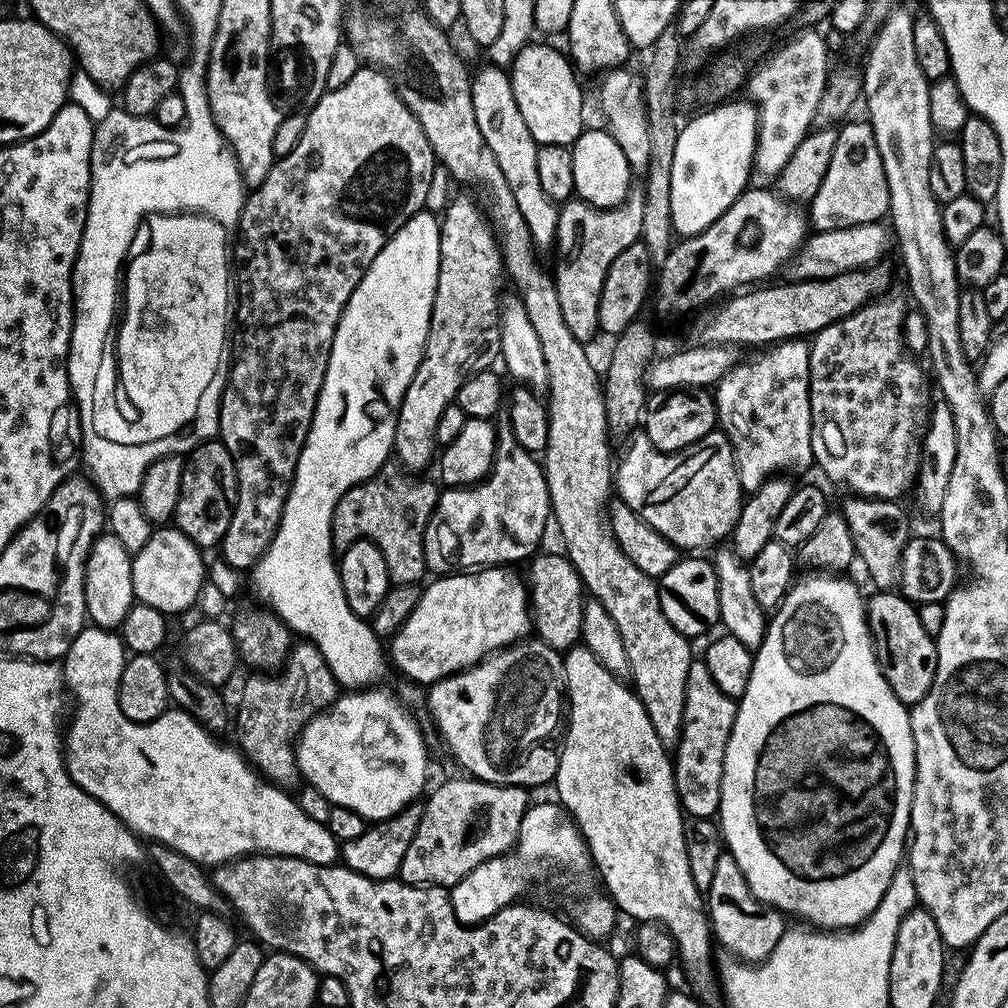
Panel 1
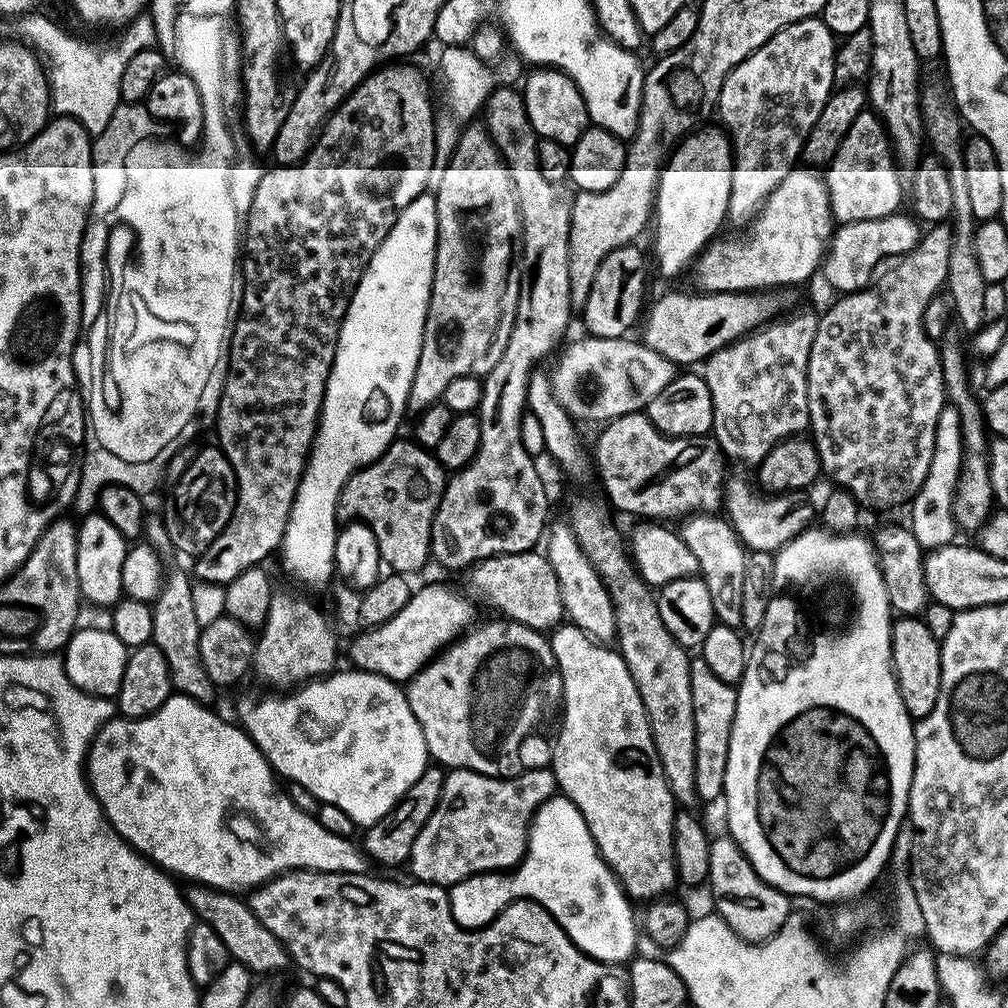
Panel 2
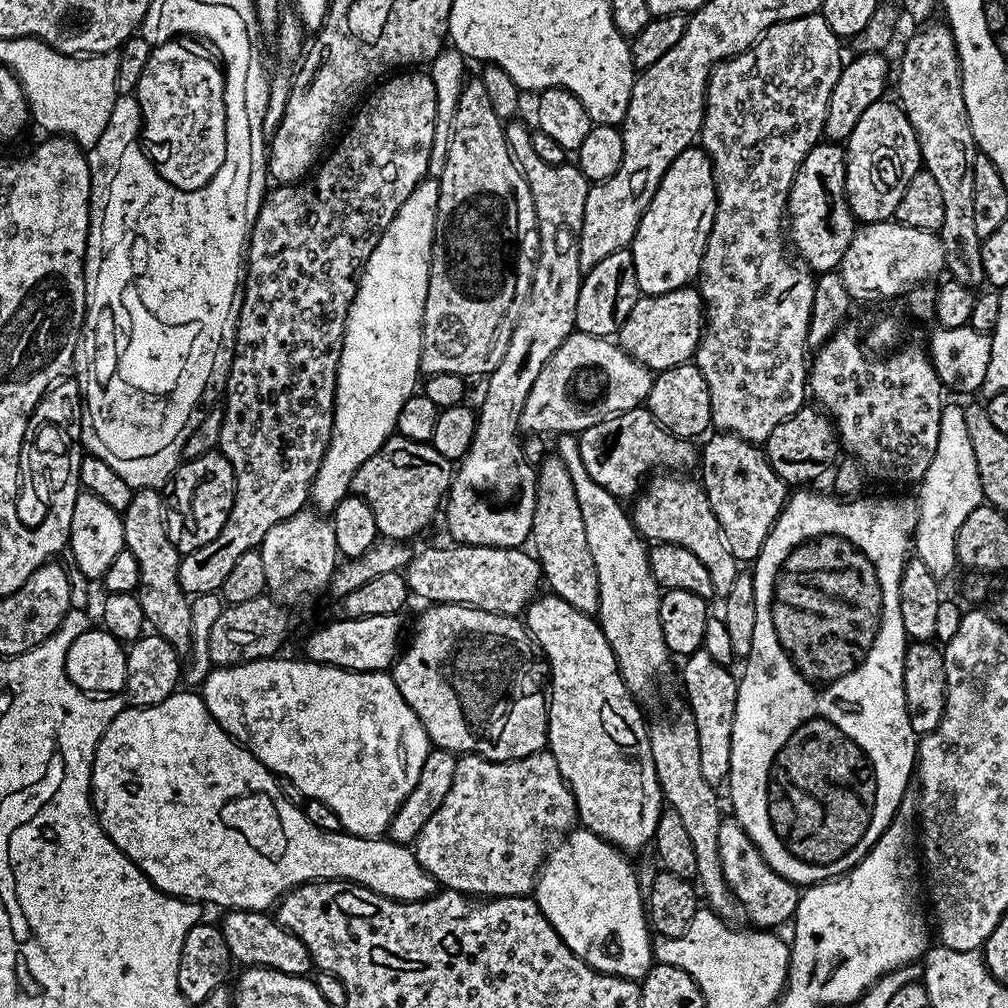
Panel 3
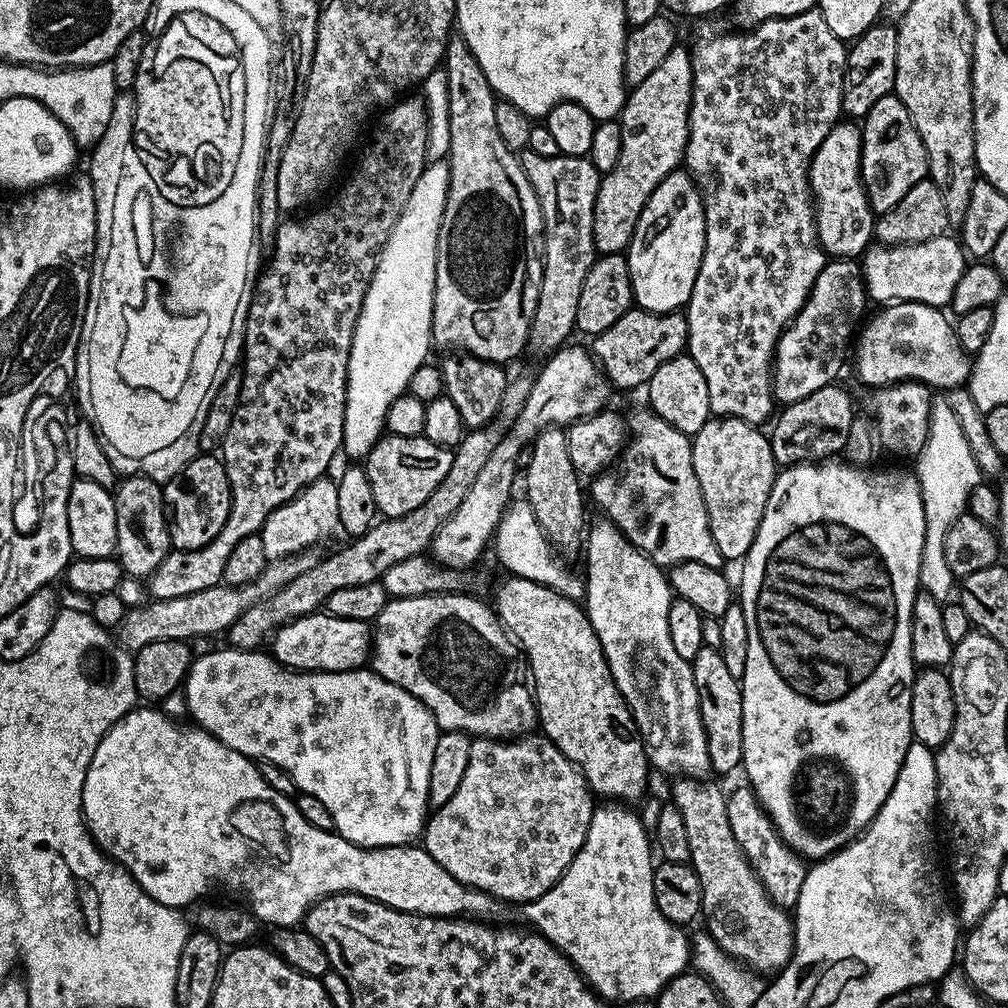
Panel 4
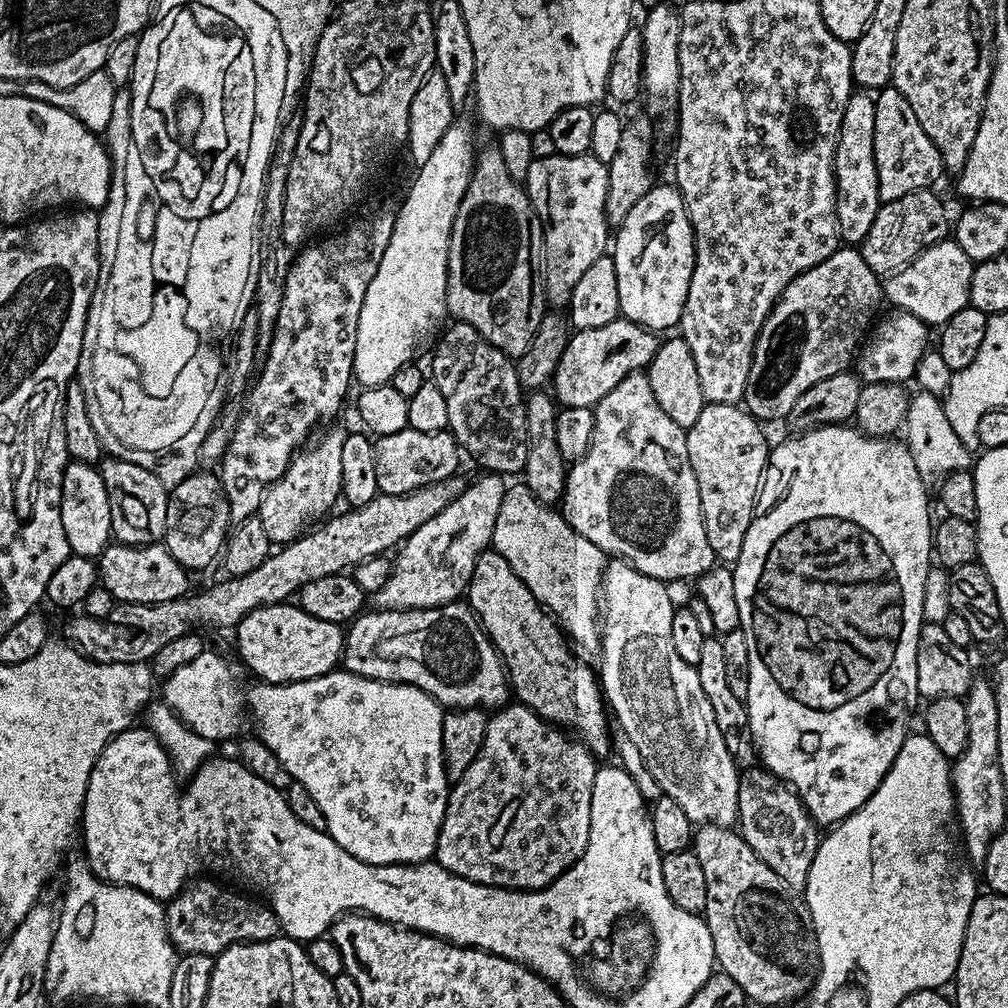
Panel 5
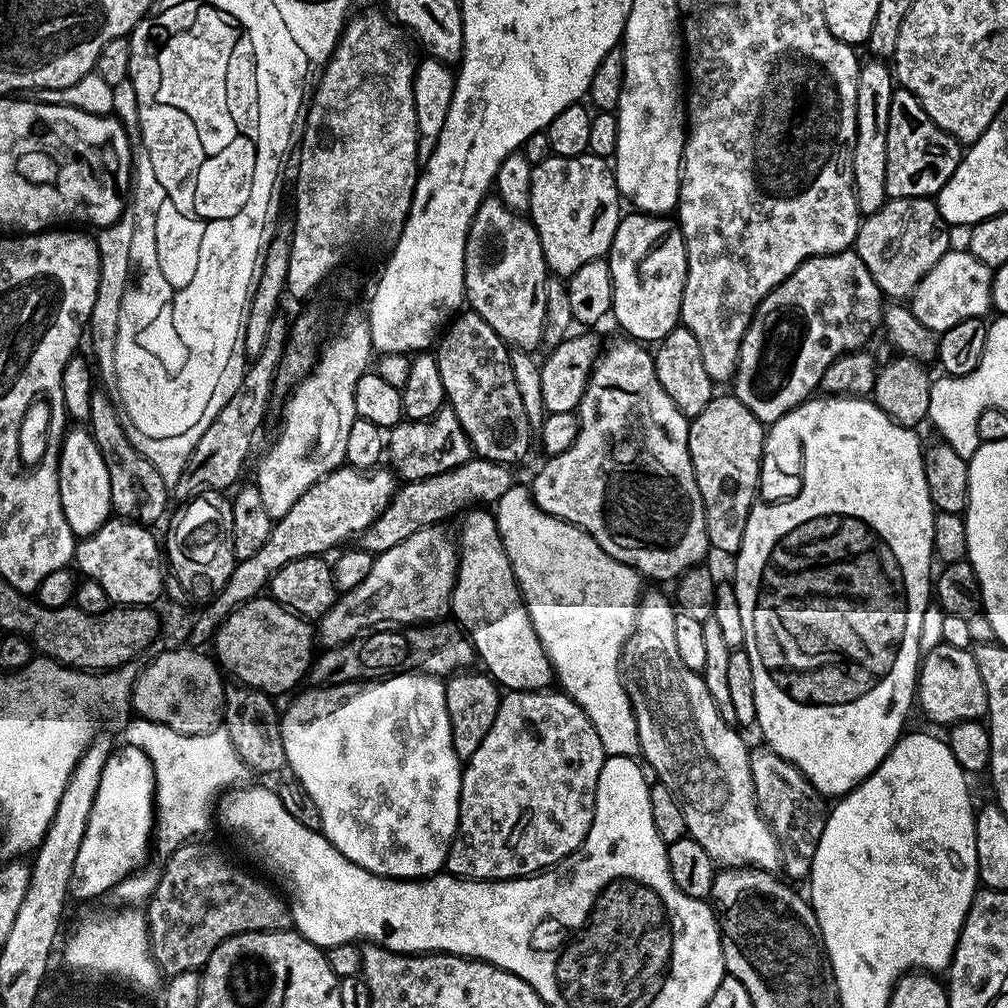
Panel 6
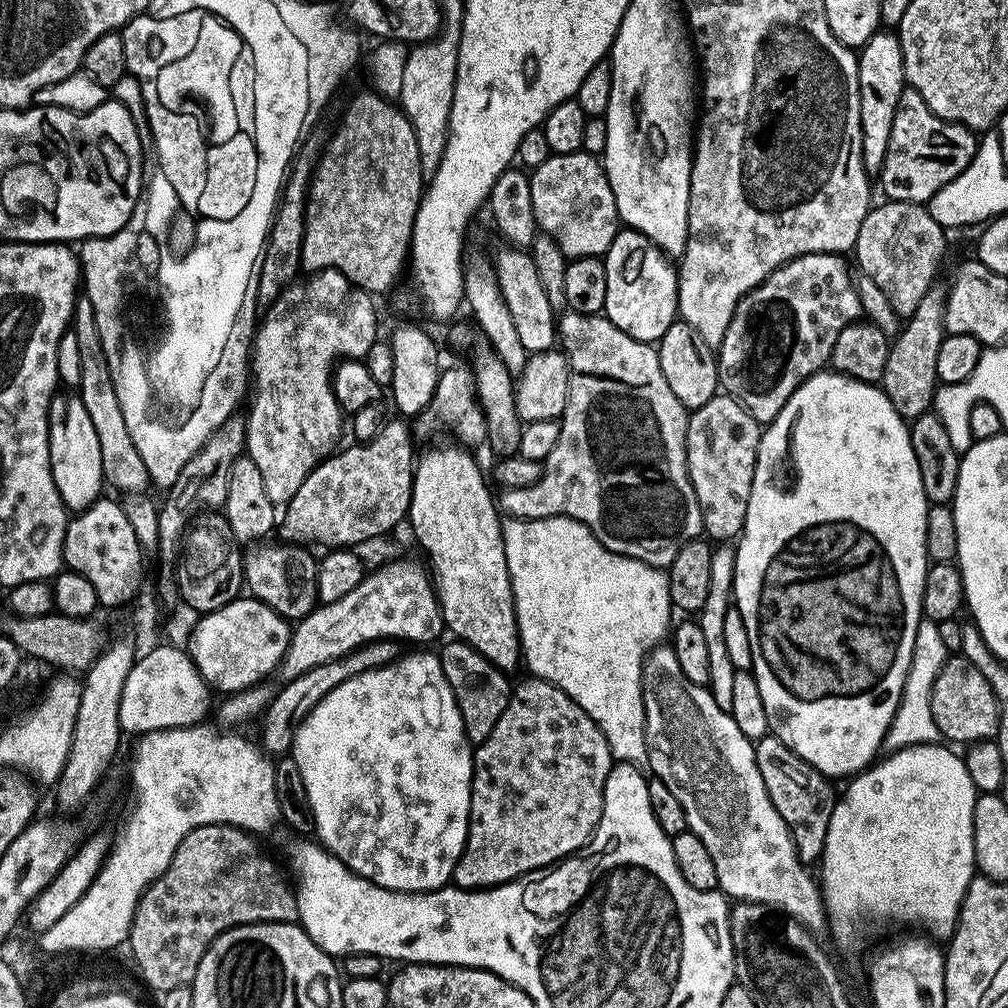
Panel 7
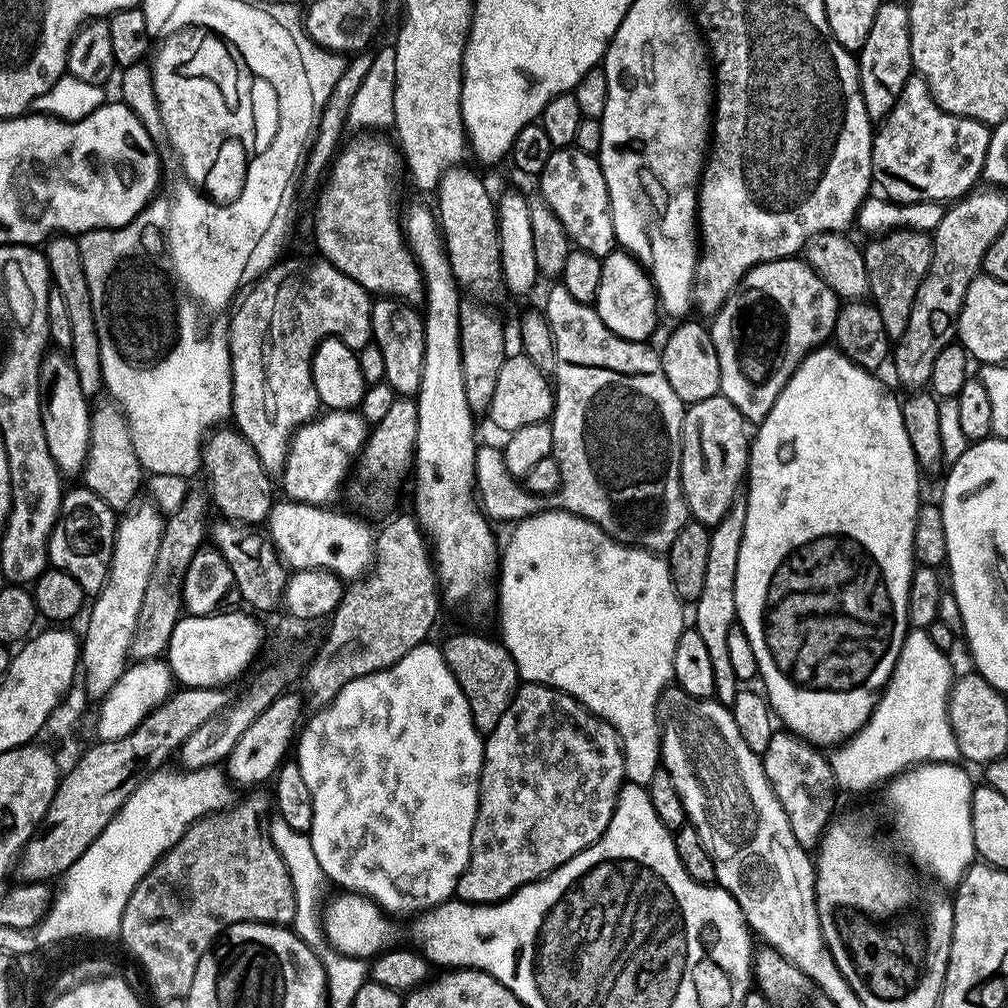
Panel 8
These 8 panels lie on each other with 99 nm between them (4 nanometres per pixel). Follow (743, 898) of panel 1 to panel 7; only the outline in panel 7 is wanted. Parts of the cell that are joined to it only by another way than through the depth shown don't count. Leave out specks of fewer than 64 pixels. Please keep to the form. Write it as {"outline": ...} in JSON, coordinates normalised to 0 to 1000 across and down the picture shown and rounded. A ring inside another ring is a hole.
{"outline":[[[760,729],[749,735],[748,741],[752,768],[756,768],[756,776],[760,776],[760,788],[764,788],[768,804],[776,808],[776,815],[780,815],[784,823],[792,851],[800,859],[809,858],[817,848],[819,823],[823,823],[823,812],[831,793],[830,783],[825,783],[826,775],[792,752],[792,748],[788,748],[771,730]]]}

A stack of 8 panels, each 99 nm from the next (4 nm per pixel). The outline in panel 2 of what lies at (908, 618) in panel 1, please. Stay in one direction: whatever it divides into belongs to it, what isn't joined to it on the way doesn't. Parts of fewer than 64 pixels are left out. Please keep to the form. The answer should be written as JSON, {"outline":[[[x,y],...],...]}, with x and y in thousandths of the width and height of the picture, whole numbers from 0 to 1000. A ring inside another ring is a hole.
{"outline":[[[893,611],[885,617],[885,664],[889,667],[889,680],[895,696],[906,715],[914,714],[927,696],[931,696],[931,685],[935,681],[934,636],[919,625],[916,614],[907,611]]]}

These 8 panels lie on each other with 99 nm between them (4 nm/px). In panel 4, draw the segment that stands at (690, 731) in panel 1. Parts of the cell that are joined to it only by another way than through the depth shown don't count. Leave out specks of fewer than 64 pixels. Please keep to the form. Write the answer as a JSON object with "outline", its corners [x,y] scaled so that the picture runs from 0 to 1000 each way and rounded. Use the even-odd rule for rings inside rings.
{"outline":[[[696,642],[692,645],[692,649],[686,655],[687,668],[688,669],[688,681],[692,685],[692,696],[694,697],[694,711],[696,712],[696,720],[700,724],[700,744],[704,744],[704,758],[706,766],[709,769],[718,770],[721,766],[726,766],[735,761],[738,757],[738,749],[736,748],[736,679],[728,669],[724,669],[724,664],[720,662],[720,657],[716,657],[716,649],[713,643]]]}

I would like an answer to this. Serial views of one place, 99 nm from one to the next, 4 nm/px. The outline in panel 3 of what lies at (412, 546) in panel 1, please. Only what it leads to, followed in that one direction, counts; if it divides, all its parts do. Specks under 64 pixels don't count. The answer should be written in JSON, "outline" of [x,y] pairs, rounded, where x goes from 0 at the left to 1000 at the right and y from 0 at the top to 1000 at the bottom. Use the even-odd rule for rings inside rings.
{"outline":[[[393,431],[367,454],[363,454],[363,458],[359,458],[359,462],[355,462],[347,488],[350,492],[360,494],[367,502],[367,506],[371,506],[373,527],[380,535],[405,538],[408,537],[408,532],[415,531],[432,514],[436,504],[438,507],[444,486],[448,482],[449,471],[449,457],[438,454],[438,450],[435,450],[435,446],[431,446],[428,439],[411,438],[404,437],[402,433]]]}

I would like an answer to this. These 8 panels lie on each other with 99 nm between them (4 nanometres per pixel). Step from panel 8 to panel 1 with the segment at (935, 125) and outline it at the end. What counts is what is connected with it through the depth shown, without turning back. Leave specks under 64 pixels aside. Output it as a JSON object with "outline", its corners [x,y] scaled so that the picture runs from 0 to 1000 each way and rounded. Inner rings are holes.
{"outline":[[[853,118],[854,120],[847,119],[838,122],[832,128],[831,141],[827,145],[827,154],[823,156],[823,169],[819,169],[815,183],[804,200],[804,206],[806,206],[804,222],[809,229],[818,230],[819,228],[835,228],[843,224],[868,222],[881,214],[883,192],[879,185],[879,169],[875,169],[875,153],[871,153],[871,141],[867,141],[864,123],[856,118]]]}

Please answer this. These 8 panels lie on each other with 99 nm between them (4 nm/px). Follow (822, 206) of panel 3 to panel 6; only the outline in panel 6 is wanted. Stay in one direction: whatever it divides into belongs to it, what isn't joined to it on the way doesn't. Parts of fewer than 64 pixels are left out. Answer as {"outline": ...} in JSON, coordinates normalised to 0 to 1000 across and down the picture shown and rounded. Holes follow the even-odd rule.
{"outline":[[[865,58],[862,59],[862,63],[858,63],[853,68],[853,76],[851,77],[851,97],[849,98],[849,141],[845,148],[845,168],[847,169],[848,181],[849,181],[849,199],[852,202],[852,208],[854,213],[861,213],[863,211],[869,211],[880,198],[878,192],[879,187],[879,125],[883,125],[883,97],[885,96],[887,90],[887,71],[884,66],[881,67],[876,59]]]}

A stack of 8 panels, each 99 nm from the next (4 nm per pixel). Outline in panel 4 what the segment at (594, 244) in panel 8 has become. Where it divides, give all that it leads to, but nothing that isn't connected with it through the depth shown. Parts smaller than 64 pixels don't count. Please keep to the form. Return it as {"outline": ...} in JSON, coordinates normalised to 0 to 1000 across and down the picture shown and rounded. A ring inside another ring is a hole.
{"outline":[[[520,149],[514,158],[526,185],[530,185],[540,217],[540,271],[524,332],[524,345],[540,355],[557,344],[563,332],[568,332],[577,280],[581,280],[581,272],[593,256],[589,244],[589,200],[597,173],[582,155],[538,157],[538,153]]]}

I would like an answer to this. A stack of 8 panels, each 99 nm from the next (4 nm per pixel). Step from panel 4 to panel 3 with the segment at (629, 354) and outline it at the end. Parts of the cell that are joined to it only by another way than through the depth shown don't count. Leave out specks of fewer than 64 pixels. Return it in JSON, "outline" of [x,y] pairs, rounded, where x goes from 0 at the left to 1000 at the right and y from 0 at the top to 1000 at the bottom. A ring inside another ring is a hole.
{"outline":[[[689,285],[674,286],[648,294],[637,292],[633,300],[629,300],[629,308],[625,308],[621,319],[617,319],[613,340],[634,361],[639,361],[648,370],[654,371],[674,361],[684,360],[689,354],[699,324],[698,297]]]}

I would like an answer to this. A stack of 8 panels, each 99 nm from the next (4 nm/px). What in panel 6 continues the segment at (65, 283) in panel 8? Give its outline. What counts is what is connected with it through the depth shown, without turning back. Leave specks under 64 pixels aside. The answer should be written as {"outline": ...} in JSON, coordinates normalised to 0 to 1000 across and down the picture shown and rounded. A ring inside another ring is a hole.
{"outline":[[[92,388],[89,395],[89,415],[85,418],[85,424],[91,430],[97,446],[101,446],[105,467],[109,469],[111,506],[116,513],[151,522],[154,521],[154,516],[161,515],[162,517],[168,507],[169,485],[162,480],[157,466],[131,440],[128,426],[121,420],[120,406],[116,404],[113,397],[113,402],[111,402],[110,395],[112,397],[106,388]],[[119,417],[121,422],[119,422]],[[163,507],[165,507],[164,512]]]}

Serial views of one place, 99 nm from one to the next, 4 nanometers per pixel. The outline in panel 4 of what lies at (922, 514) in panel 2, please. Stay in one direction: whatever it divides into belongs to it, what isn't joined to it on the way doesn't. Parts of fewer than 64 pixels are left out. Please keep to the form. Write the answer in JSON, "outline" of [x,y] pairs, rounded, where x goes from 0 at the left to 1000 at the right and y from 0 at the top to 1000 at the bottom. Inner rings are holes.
{"outline":[[[938,392],[925,396],[924,425],[919,442],[910,453],[911,464],[907,470],[913,479],[916,496],[916,513],[919,514],[919,530],[916,534],[916,550],[913,559],[913,582],[928,595],[937,597],[945,590],[948,572],[938,559],[938,534],[942,522],[957,509],[961,490],[974,478],[974,469],[969,456],[962,447],[962,440],[950,415]]]}

